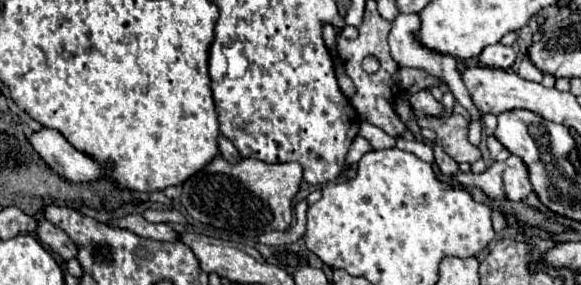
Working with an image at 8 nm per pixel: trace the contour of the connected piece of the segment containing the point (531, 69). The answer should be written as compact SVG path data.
M523 59L523 61L521 61L517 73L519 73L523 79L527 79L527 81L537 81L537 83L539 83L541 77L543 77L541 71L539 71L539 69L529 61L529 59Z

